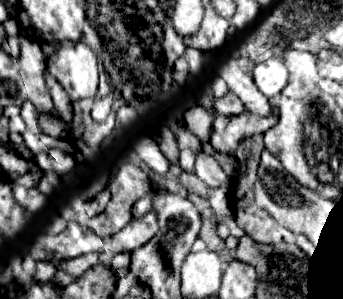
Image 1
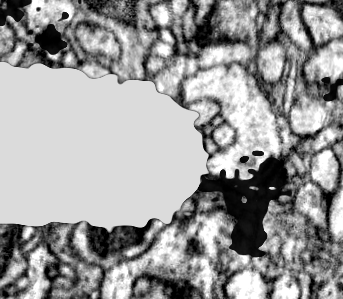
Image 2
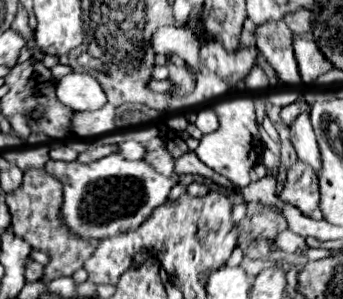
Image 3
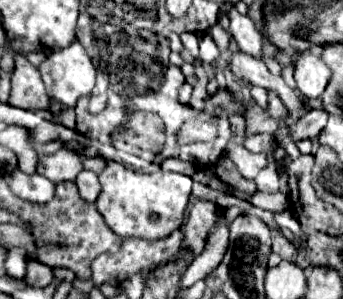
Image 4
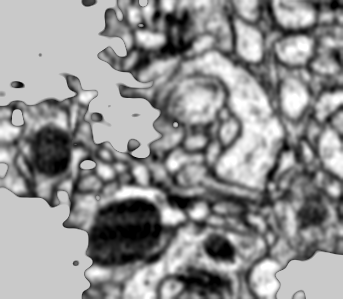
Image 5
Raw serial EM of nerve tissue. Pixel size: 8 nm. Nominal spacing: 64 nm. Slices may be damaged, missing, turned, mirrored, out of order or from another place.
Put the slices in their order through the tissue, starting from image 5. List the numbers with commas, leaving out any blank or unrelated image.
5, 2, 3, 1, 4

